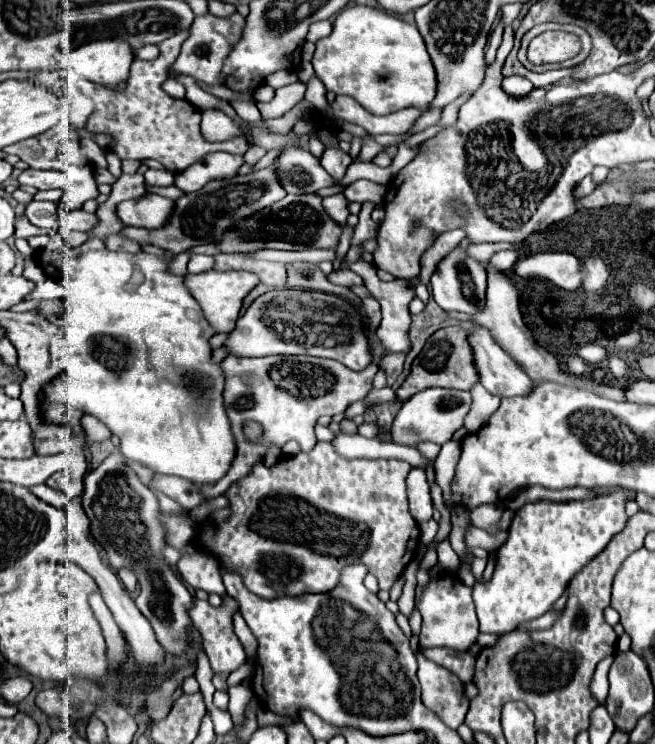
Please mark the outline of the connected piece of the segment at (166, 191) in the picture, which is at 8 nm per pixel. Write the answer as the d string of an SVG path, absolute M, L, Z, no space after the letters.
M146 184L146 190L148 190L150 194L160 194L160 196L170 198L170 200L176 200L180 194L184 194L184 192L178 192L176 186L168 186L168 188L150 188L150 184Z

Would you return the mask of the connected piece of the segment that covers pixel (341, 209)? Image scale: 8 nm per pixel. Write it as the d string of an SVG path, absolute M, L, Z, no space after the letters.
M334 194L334 196L324 198L324 208L330 214L330 218L336 220L340 226L346 224L346 218L350 216L350 210L348 210L348 200L344 198L344 194Z

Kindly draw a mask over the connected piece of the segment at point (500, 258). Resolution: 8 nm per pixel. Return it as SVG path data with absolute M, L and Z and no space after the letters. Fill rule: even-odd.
M498 252L492 256L492 264L498 268L504 268L504 270L512 268L516 264L516 260L518 260L518 252Z

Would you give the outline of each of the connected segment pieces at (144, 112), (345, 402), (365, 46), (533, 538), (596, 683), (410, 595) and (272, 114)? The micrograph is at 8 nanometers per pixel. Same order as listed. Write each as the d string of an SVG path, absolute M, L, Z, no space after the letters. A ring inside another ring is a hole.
M180 30L176 36L160 42L160 56L156 60L134 60L128 86L122 92L98 86L94 100L96 112L90 116L86 130L92 134L110 134L116 138L116 152L120 160L158 160L168 170L182 172L184 168L196 164L196 160L202 160L206 152L230 152L242 156L248 150L248 142L244 142L244 138L234 138L228 142L206 142L200 134L200 112L188 100L172 98L162 90L162 84L168 78L168 68L178 58L180 46L188 34L188 30Z
M228 356L222 362L222 370L226 374L224 406L232 422L238 450L228 474L218 484L202 488L202 492L210 498L226 494L226 490L236 480L244 478L254 468L254 464L258 464L264 458L270 446L282 448L288 440L296 440L302 452L310 452L316 445L316 420L324 414L340 414L352 402L366 398L366 394L372 390L372 380L378 372L378 366L370 364L364 372L354 372L336 360L312 356ZM246 422L256 422L262 426L262 438L258 442L250 442L246 438Z
M346 6L338 12L332 34L316 42L312 66L326 90L352 96L376 116L410 106L426 108L436 96L436 72L418 28L370 6Z
M618 488L610 494L586 500L540 500L524 504L512 520L508 540L498 548L492 580L474 584L480 632L500 636L512 632L520 622L546 614L564 594L564 586L570 578L600 554L612 536L624 528L628 522L624 510L628 494L630 490Z
M606 656L598 666L596 666L596 672L594 672L594 678L592 678L592 694L596 696L596 700L602 704L608 696L608 670L610 670L610 664L612 664L612 656Z
M414 578L414 581L407 581L402 590L402 596L400 596L400 600L398 600L400 612L402 612L406 618L410 618L410 614L412 614L412 610L414 610L415 607L415 588L416 578Z
M296 82L296 84L290 84L290 86L278 88L274 100L268 102L268 104L262 104L260 102L258 104L258 110L260 110L260 114L262 114L264 120L284 116L290 108L294 108L298 102L304 100L304 92L306 92L306 84L302 84L302 82Z

